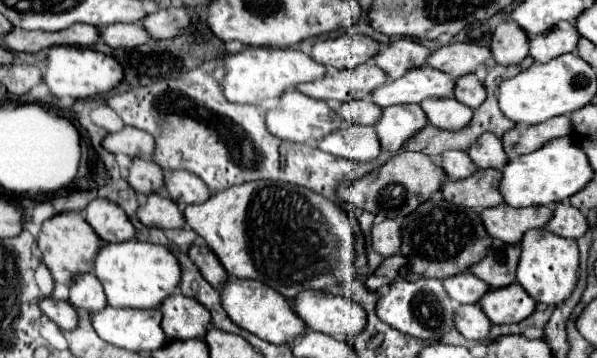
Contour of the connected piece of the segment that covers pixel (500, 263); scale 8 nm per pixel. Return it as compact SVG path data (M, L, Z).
M494 242L484 260L470 268L472 274L490 284L490 288L502 288L516 282L516 264L520 260L520 246Z

